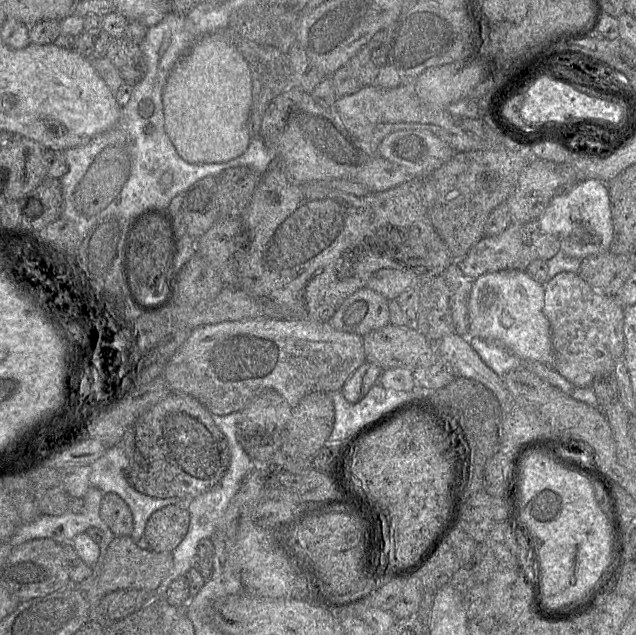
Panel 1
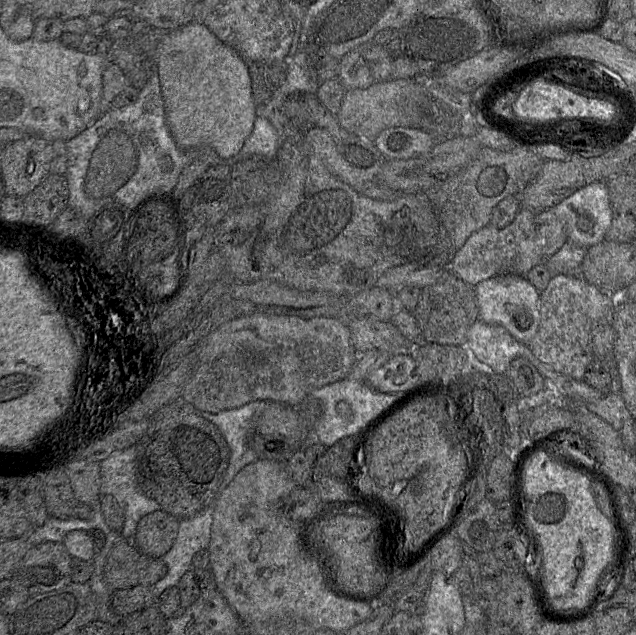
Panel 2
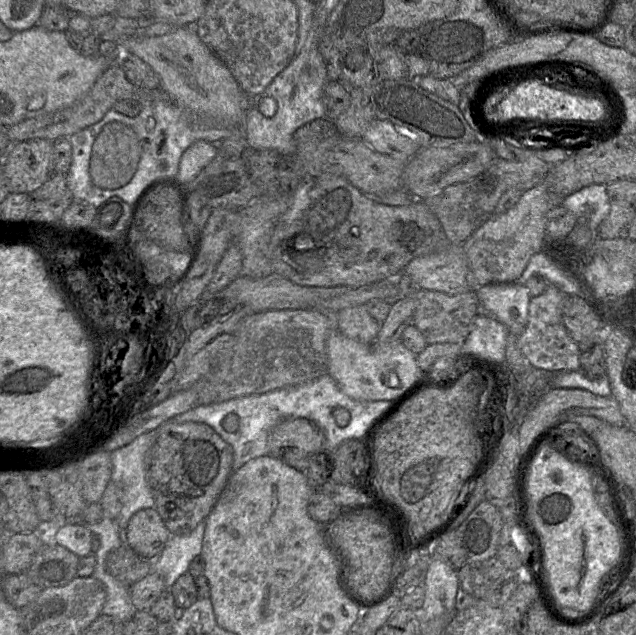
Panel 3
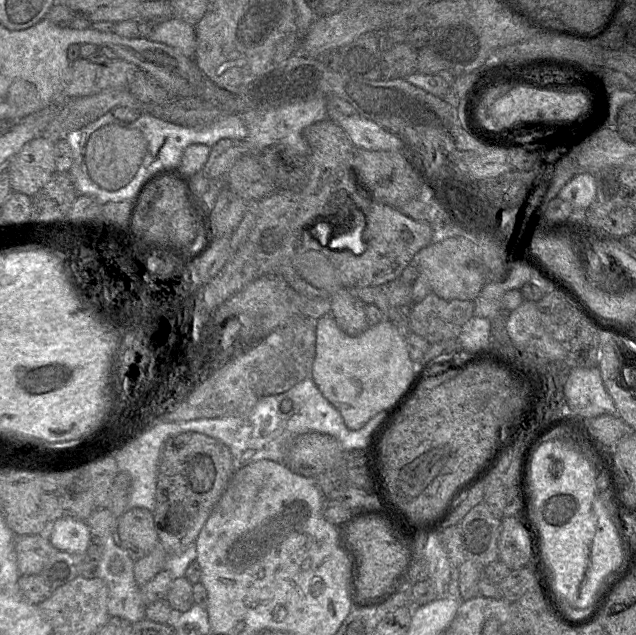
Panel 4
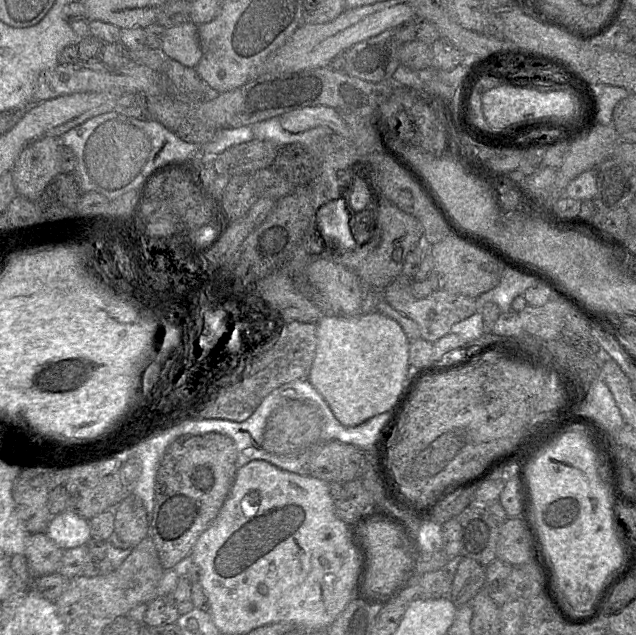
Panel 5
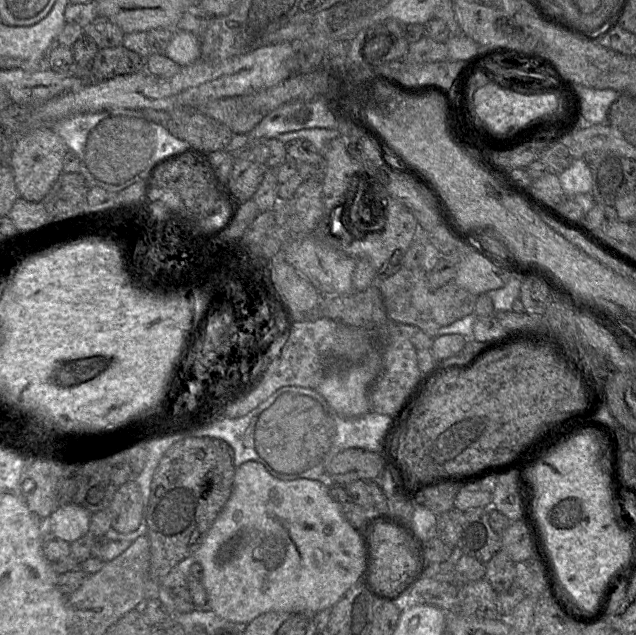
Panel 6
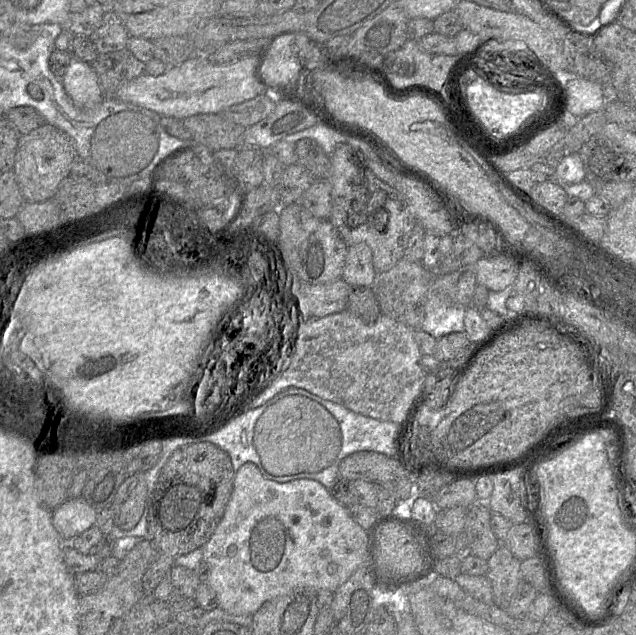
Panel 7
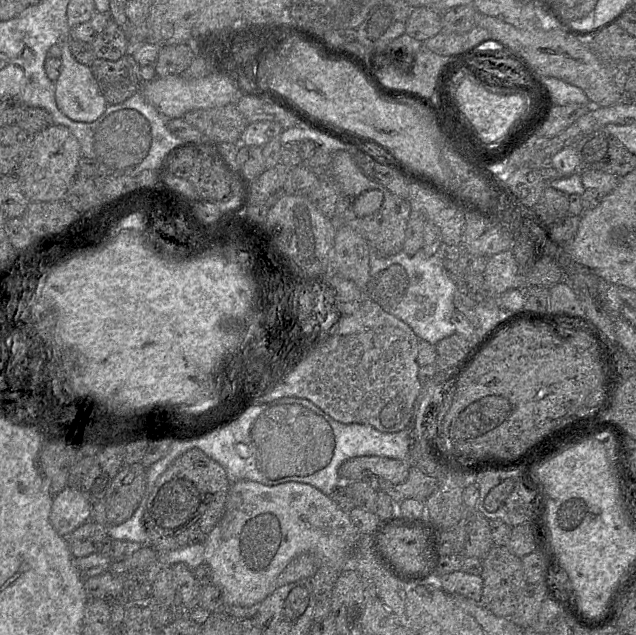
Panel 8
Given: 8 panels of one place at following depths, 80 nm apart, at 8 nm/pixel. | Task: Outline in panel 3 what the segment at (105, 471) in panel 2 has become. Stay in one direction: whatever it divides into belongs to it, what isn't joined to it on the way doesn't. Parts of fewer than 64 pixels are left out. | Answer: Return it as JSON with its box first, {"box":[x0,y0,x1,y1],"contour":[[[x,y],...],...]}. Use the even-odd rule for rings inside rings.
{"box":[111,430,158,539],"contour":[[[151,430],[149,432],[146,432],[140,435],[131,443],[111,452],[111,463],[112,463],[111,481],[118,484],[123,490],[122,510],[118,518],[115,520],[120,529],[120,539],[121,539],[121,530],[124,531],[130,518],[135,512],[137,512],[138,510],[146,509],[146,508],[155,508],[154,496],[150,490],[150,487],[146,479],[146,454],[151,448],[151,446],[154,444],[157,438],[157,434],[158,434],[158,430]]]}

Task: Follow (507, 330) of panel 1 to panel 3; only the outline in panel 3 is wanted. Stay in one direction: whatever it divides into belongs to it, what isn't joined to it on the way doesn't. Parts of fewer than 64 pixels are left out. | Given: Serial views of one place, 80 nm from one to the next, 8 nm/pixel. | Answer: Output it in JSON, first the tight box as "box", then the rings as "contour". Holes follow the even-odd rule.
{"box":[476,283,531,335],"contour":[[[494,283],[476,289],[485,313],[504,324],[511,335],[522,334],[528,323],[531,296],[524,283]]]}

